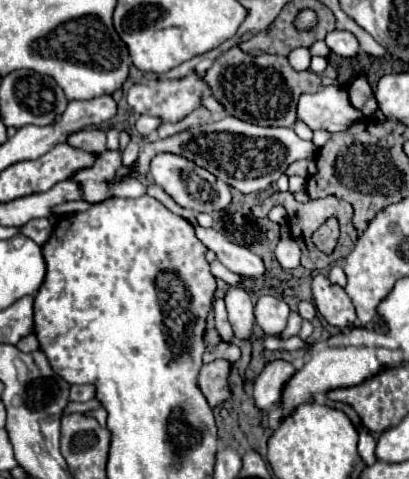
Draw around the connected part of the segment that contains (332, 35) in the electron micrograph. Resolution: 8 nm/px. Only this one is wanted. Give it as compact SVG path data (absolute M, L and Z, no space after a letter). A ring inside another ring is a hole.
M333 30L325 36L325 44L331 48L331 52L343 56L343 58L351 58L359 52L359 42L353 34L343 32L343 30Z

